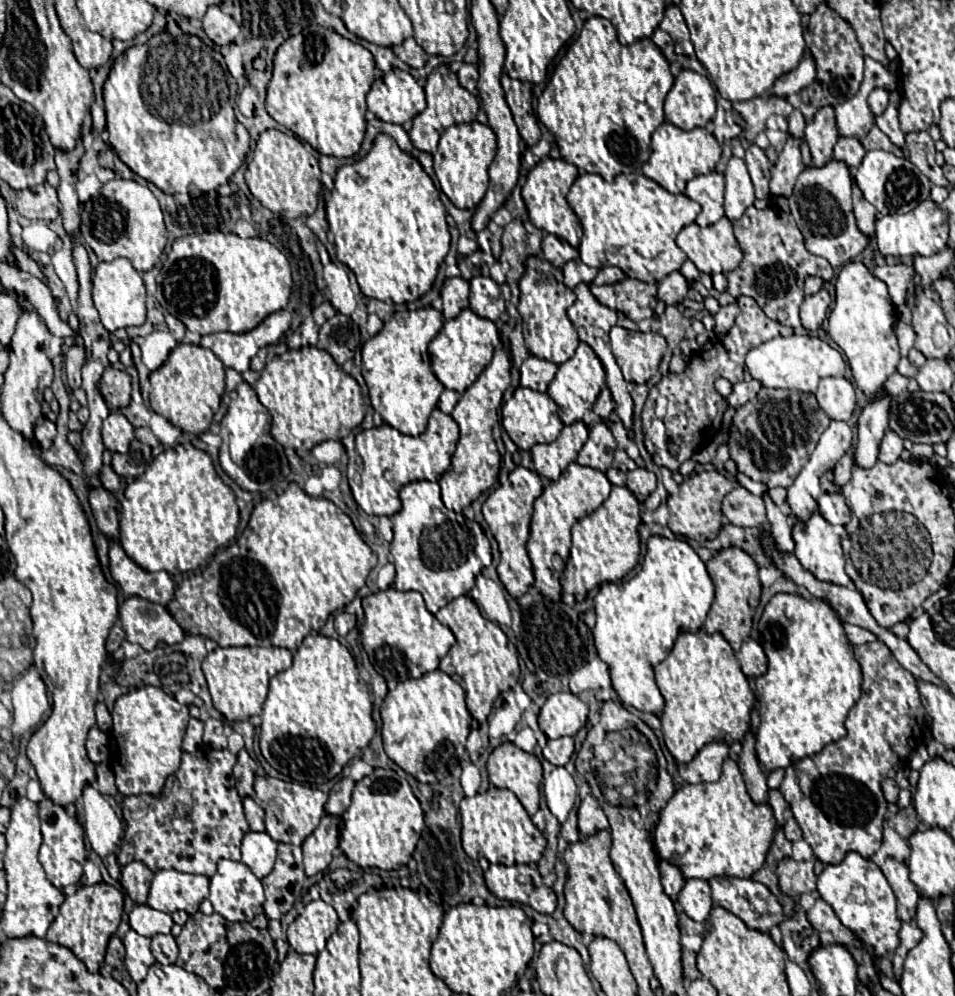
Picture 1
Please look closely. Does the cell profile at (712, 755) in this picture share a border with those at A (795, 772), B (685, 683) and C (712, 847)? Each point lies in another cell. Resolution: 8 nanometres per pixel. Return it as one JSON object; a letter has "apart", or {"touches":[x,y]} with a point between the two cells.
{"A":"apart","B":{"touches":[701,749]},"C":{"touches":[710,781]}}

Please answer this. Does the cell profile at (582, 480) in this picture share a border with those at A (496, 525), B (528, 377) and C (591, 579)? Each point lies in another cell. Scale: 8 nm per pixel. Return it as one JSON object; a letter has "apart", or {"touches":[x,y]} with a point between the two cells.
{"A":{"touches":[528,536]},"B":"apart","C":{"touches":[570,537]}}

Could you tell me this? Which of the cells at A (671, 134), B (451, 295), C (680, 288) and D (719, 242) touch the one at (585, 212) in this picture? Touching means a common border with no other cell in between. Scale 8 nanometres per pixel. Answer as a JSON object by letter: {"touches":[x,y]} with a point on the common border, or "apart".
{"A":{"touches":[660,185]},"B":"apart","C":{"touches":[667,275]},"D":{"touches":[677,236]}}

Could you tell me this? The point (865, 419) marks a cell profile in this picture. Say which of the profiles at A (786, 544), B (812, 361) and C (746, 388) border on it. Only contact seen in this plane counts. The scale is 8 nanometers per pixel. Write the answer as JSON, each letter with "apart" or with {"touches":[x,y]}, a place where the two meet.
{"A":"apart","B":"apart","C":"apart"}

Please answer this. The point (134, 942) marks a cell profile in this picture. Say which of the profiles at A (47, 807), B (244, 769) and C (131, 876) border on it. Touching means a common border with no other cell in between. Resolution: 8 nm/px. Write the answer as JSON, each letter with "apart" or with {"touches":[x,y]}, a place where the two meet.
{"A":"apart","B":"apart","C":"apart"}

